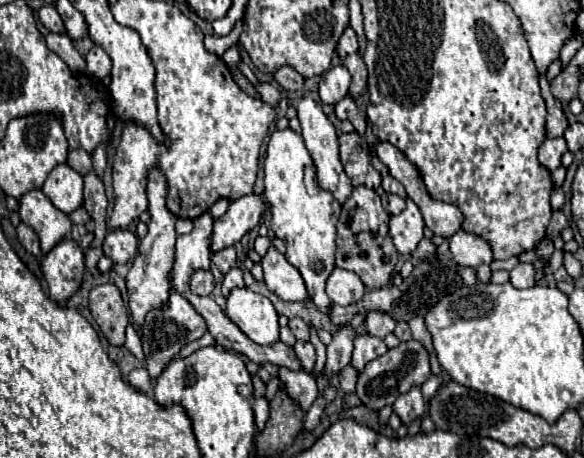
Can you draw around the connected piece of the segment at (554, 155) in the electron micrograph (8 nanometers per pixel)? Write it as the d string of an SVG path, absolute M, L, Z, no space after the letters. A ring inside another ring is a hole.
M545 139L543 145L539 147L539 163L553 171L561 165L561 155L567 151L567 145L565 145L565 139Z

